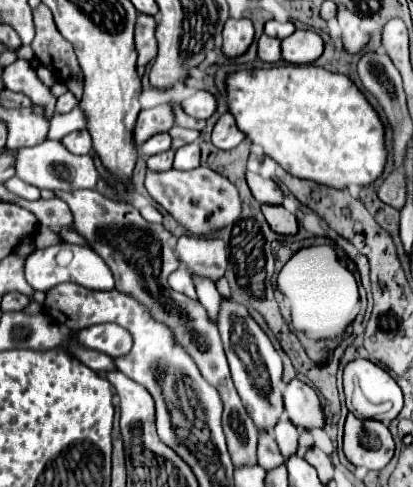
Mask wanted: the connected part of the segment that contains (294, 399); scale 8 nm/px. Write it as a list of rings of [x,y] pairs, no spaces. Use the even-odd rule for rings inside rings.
[[[293,379],[285,387],[283,395],[285,411],[289,419],[297,425],[297,429],[309,429],[309,427],[323,427],[323,411],[319,405],[319,397],[315,389],[311,389],[307,383]]]

